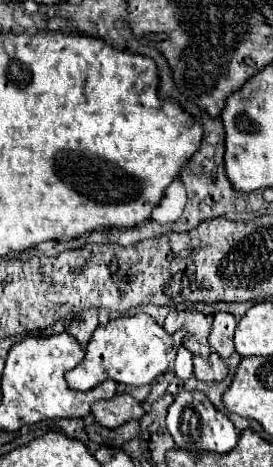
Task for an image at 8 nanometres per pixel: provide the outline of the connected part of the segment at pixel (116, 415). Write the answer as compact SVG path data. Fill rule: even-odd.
M117 394L111 400L99 400L93 408L93 420L105 428L117 428L123 422L141 420L143 416L143 406L129 394Z

